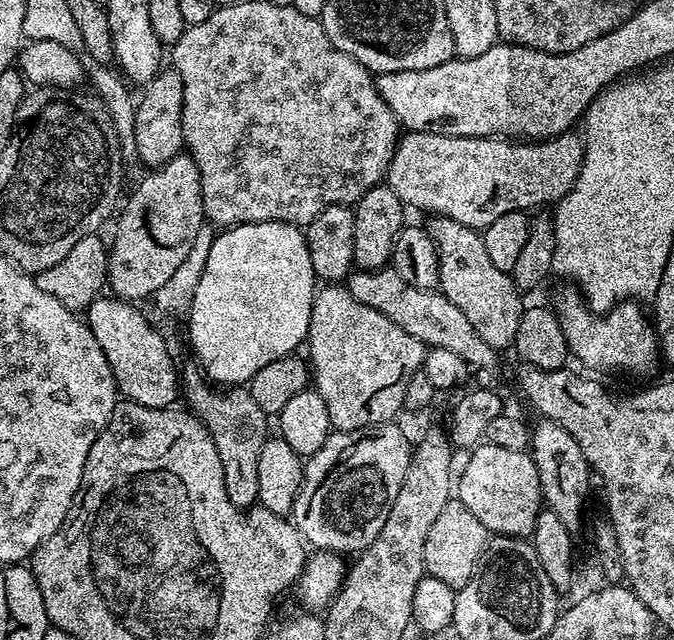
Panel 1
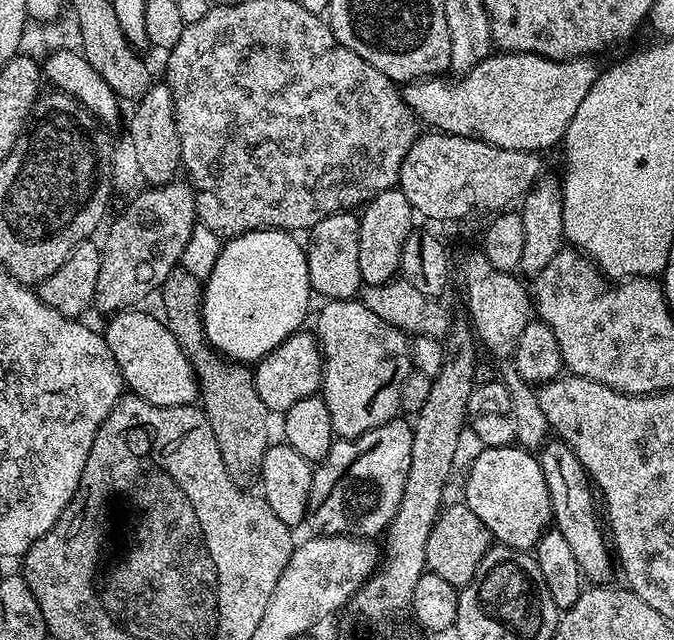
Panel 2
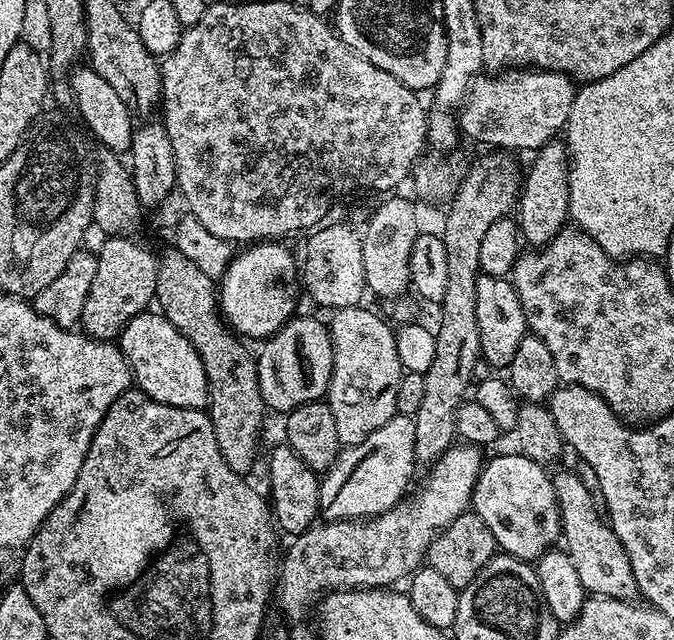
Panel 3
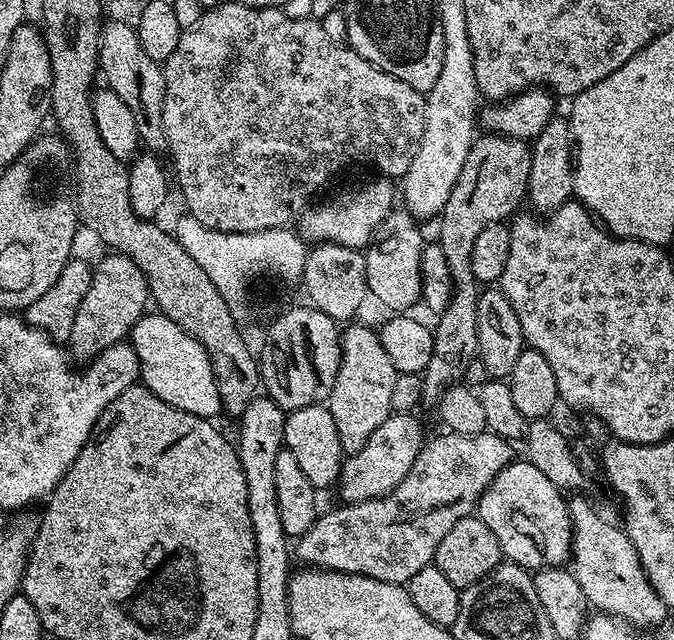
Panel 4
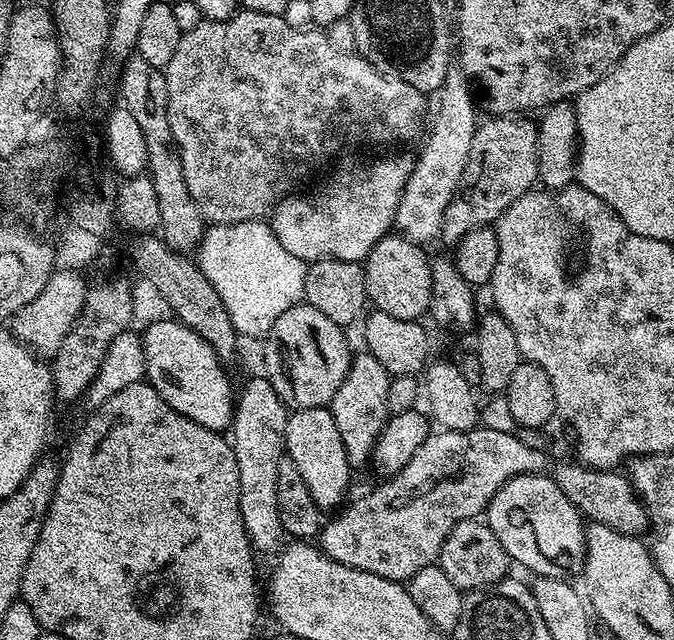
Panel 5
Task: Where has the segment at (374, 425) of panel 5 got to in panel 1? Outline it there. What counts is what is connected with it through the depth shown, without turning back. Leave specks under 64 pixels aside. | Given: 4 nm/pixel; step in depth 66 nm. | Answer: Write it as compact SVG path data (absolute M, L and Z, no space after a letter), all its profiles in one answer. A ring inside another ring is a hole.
M336 282L321 287L312 300L307 348L311 379L338 432L395 421L404 406L406 382L421 371L426 351L418 338L394 326L386 314L358 302L347 287Z

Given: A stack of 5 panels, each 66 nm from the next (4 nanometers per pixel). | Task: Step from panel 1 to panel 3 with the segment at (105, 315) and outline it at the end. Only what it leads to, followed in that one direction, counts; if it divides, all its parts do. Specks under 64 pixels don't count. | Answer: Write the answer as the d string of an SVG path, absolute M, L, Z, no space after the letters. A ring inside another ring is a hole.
M145 310L130 318L120 331L118 347L132 367L135 387L154 398L154 402L179 408L207 409L208 379L202 358L198 358L198 350L194 350L194 346L190 346L185 336L159 311Z

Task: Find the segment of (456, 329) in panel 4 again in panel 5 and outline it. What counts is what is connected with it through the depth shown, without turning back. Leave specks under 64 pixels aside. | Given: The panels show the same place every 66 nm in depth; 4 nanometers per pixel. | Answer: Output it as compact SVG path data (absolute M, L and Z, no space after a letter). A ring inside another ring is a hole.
M520 114L493 115L485 124L484 121L477 123L476 133L470 142L470 154L466 158L466 170L442 218L439 235L441 241L445 240L449 246L459 244L463 236L470 234L470 230L489 227L514 201L522 198L522 194L533 191L538 180L538 130L533 121L524 119L528 118Z

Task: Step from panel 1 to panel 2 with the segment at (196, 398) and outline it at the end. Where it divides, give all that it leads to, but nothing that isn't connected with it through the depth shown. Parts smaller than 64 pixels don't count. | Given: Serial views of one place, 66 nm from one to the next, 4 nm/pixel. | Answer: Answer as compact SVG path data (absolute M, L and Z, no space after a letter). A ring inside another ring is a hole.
M178 266L166 278L164 287L158 293L158 299L164 303L162 316L170 334L174 334L178 346L182 346L200 384L198 400L214 430L214 438L218 438L222 462L226 462L226 470L235 484L247 489L259 481L262 458L266 458L266 450L270 443L270 413L266 402L258 398L253 369L220 355L216 349L208 345L204 333L204 319L200 313L204 301L201 277L185 272L183 267Z

